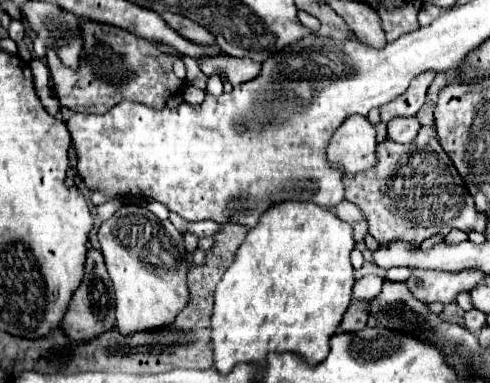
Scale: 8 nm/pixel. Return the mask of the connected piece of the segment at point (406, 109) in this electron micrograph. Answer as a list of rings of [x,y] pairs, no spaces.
[[[421,73],[421,75],[417,75],[403,95],[399,95],[397,99],[385,103],[379,109],[381,111],[381,121],[387,123],[393,117],[417,115],[417,111],[425,103],[425,93],[427,93],[427,87],[431,85],[433,77],[435,77],[435,73]]]

